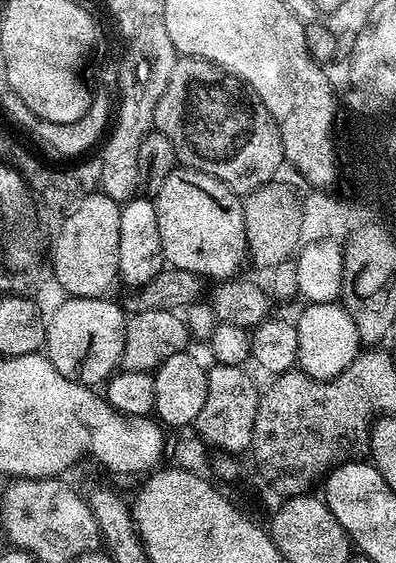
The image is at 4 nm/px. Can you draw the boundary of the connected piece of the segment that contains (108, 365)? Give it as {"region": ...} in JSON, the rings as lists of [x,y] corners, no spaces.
{"region":[[[67,296],[66,301],[62,301],[55,307],[51,313],[48,313],[48,320],[46,322],[46,344],[44,346],[45,356],[50,358],[51,363],[56,367],[56,371],[60,371],[60,375],[64,375],[73,381],[79,381],[81,385],[88,385],[91,387],[98,387],[103,384],[119,368],[122,351],[124,349],[124,335],[126,334],[126,322],[128,320],[127,314],[122,314],[122,309],[114,301],[106,301],[105,296],[100,297],[71,297]]]}

